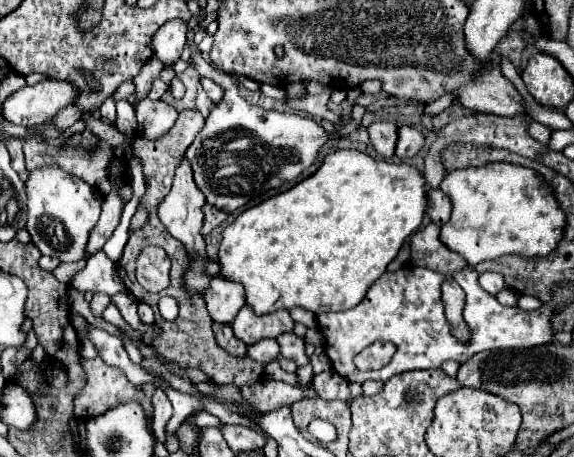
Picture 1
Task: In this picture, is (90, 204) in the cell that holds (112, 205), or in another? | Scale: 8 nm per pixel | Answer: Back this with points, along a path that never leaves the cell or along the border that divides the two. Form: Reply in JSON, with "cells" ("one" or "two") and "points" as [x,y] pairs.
{"cells":"two","points":[[86,258],[87,241],[89,240],[91,229],[97,224],[97,221],[99,221],[99,217],[101,216],[102,200],[104,195]]}

